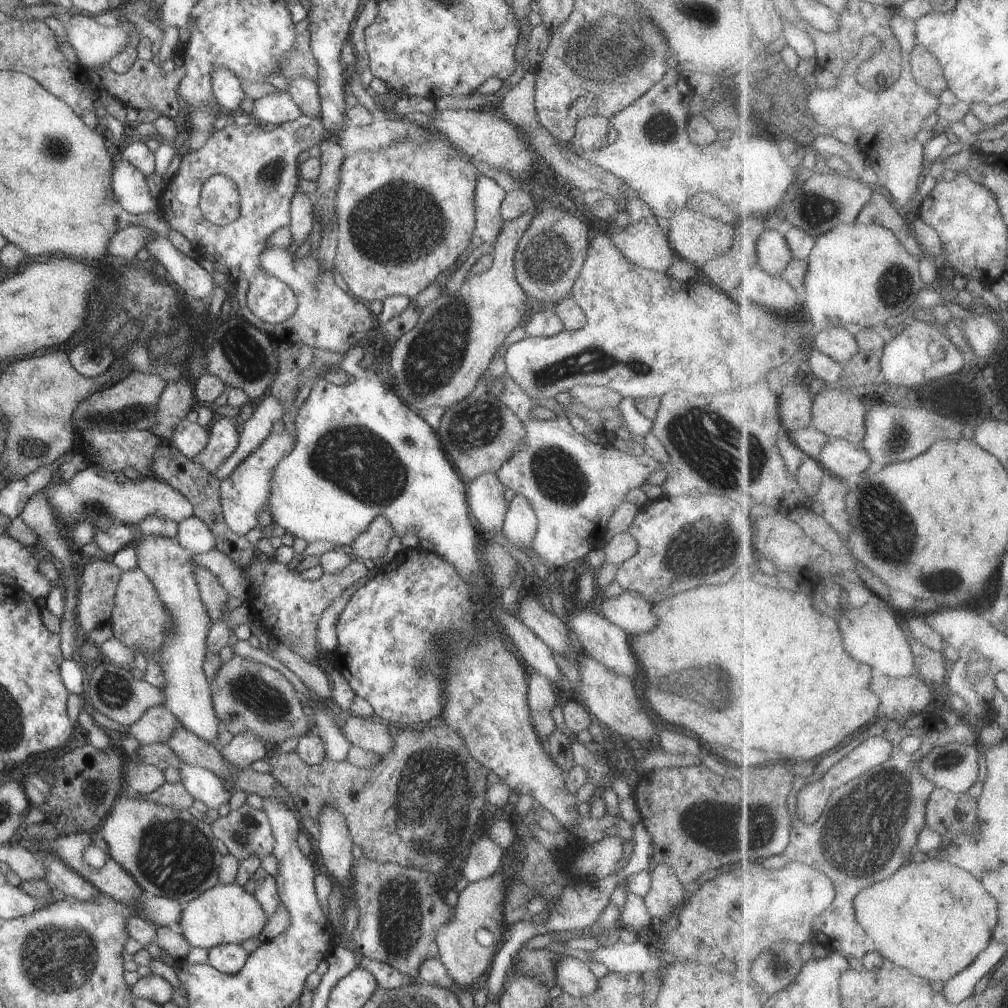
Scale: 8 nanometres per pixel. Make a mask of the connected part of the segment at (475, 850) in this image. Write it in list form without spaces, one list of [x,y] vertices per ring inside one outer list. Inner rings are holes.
[[[488,835],[476,839],[468,848],[459,867],[469,882],[487,879],[499,870],[505,852]],[[464,867],[464,868],[463,868]]]

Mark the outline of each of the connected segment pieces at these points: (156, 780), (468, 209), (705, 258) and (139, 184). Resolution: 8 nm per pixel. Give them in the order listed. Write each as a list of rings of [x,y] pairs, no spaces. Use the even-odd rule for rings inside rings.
[[[127,758],[124,768],[123,779],[130,794],[147,795],[166,782],[164,771],[154,765],[137,764]]]
[[[429,129],[429,140],[424,145],[417,145],[413,140],[397,141],[386,149],[357,151],[345,156],[341,166],[340,184],[337,190],[336,216],[339,235],[333,270],[344,278],[348,284],[349,293],[353,297],[367,305],[372,300],[384,300],[396,295],[409,296],[411,299],[414,299],[441,272],[449,268],[464,251],[467,251],[469,245],[472,245],[471,239],[476,234],[475,186],[478,170],[470,162],[467,162],[466,159],[456,156],[455,149],[459,150],[444,136]]]
[[[686,206],[676,213],[676,216],[668,218],[670,228],[669,245],[675,252],[676,257],[687,260],[698,270],[707,262],[714,260],[724,252],[728,251],[733,244],[735,229],[733,224],[722,222],[718,219],[706,216],[700,212],[694,212]]]
[[[128,161],[113,168],[112,190],[120,210],[134,214],[158,213],[158,198],[152,196],[146,176]]]

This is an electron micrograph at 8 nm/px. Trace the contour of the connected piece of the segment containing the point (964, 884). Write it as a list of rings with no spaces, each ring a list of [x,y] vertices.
[[[928,857],[921,863],[909,862],[893,877],[876,883],[859,894],[855,900],[857,915],[887,959],[912,969],[919,977],[948,982],[970,968],[993,940],[1000,924],[999,900],[972,871],[952,862]]]

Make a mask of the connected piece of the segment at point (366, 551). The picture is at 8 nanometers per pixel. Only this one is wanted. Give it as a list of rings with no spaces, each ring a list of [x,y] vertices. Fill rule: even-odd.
[[[377,516],[369,527],[355,538],[350,545],[352,548],[352,559],[362,561],[378,560],[386,554],[388,542],[394,536],[395,530],[388,519]]]

